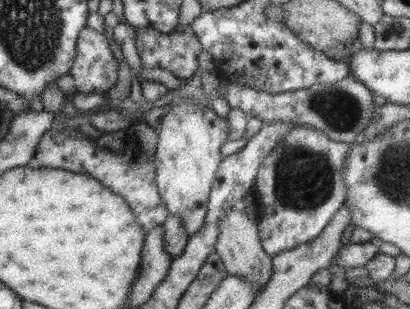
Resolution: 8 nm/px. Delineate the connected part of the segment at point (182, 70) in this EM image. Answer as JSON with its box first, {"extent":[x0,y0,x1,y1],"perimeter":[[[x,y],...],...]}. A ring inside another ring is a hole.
{"extent":[135,26,201,81],"perimeter":[[[188,26],[184,31],[160,33],[154,29],[136,29],[135,49],[146,69],[162,67],[178,81],[186,81],[198,71],[197,55],[201,46]]]}

